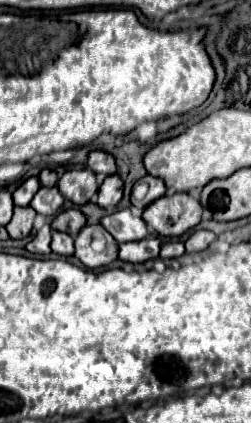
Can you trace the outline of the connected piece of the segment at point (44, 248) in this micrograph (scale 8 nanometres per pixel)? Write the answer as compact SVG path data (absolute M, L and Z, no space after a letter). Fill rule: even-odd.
M48 224L38 230L38 234L36 234L34 240L32 240L34 254L50 254L50 240L52 240L50 234L52 234L52 230L50 230Z

